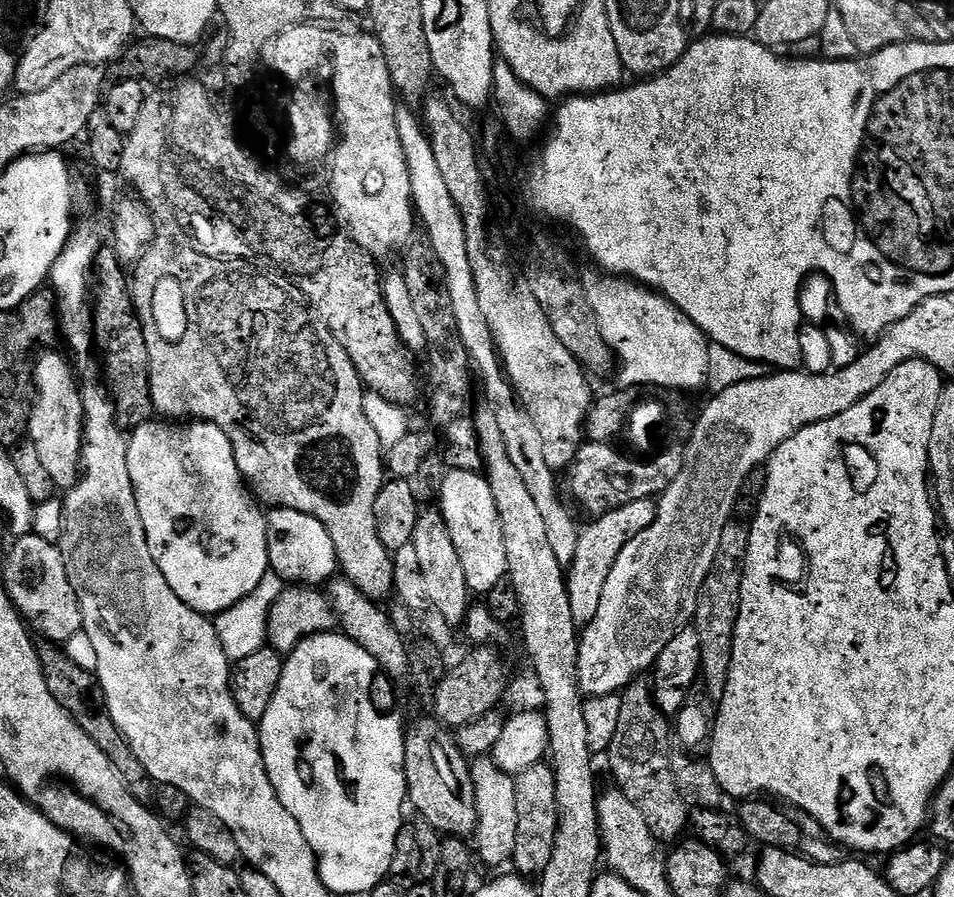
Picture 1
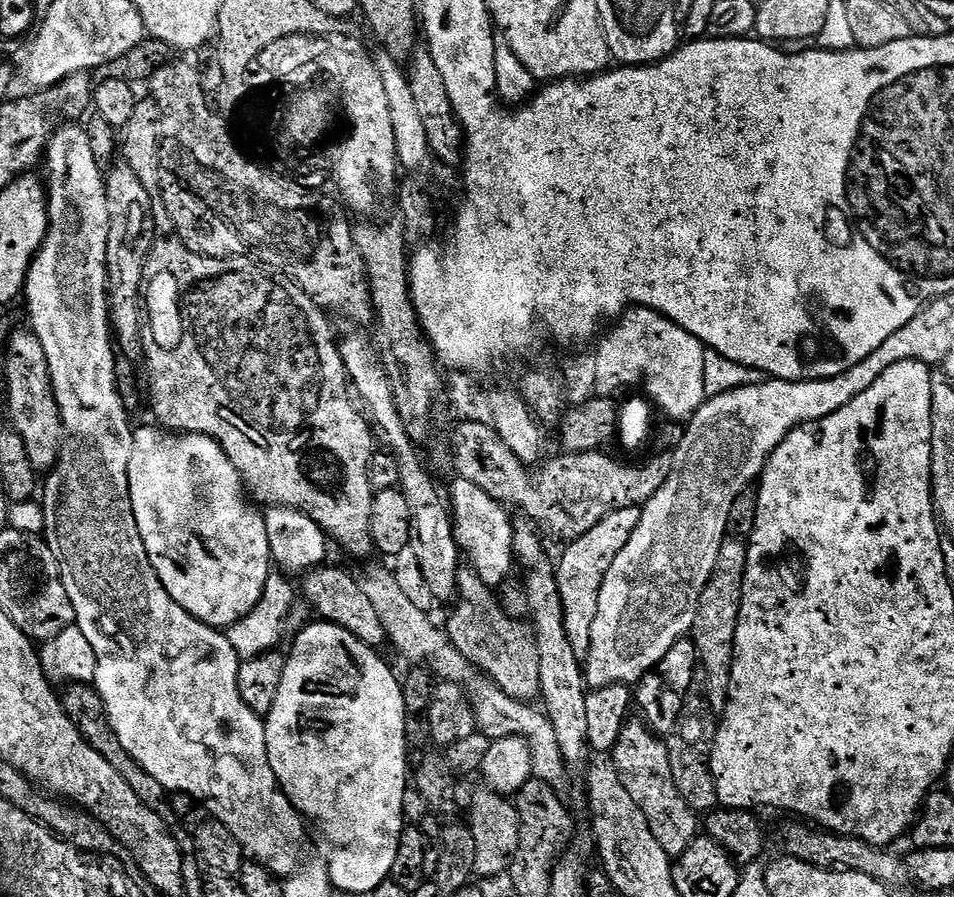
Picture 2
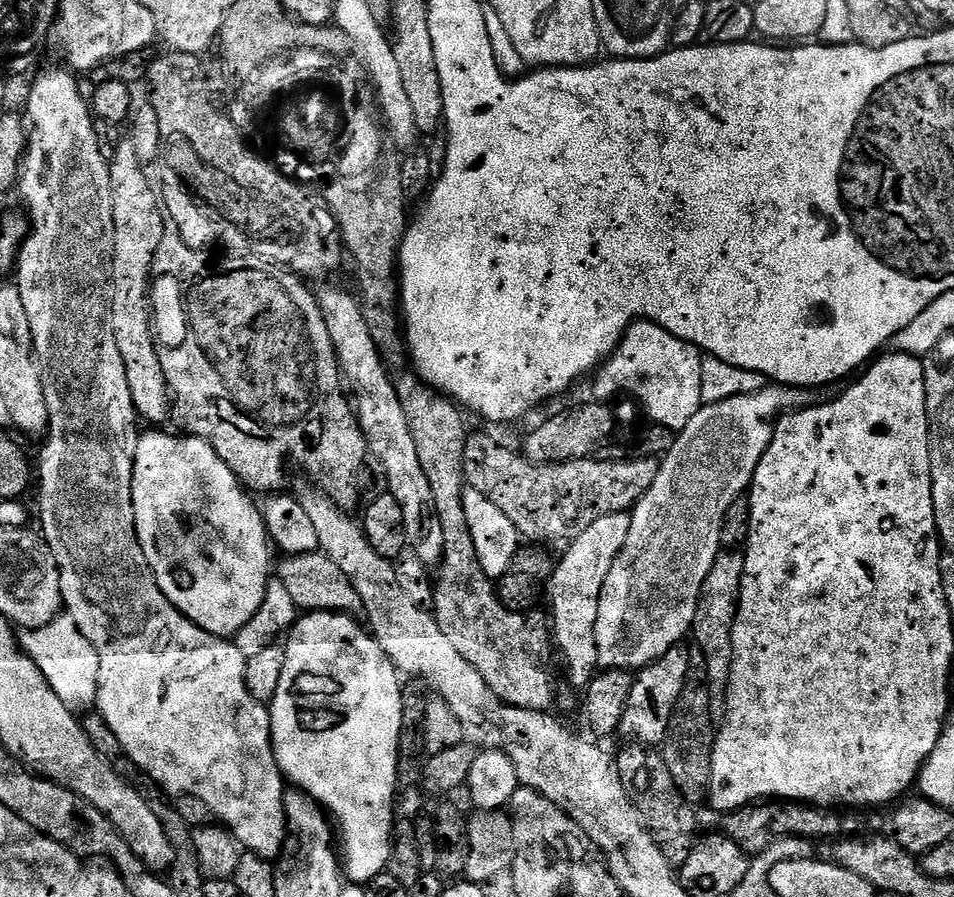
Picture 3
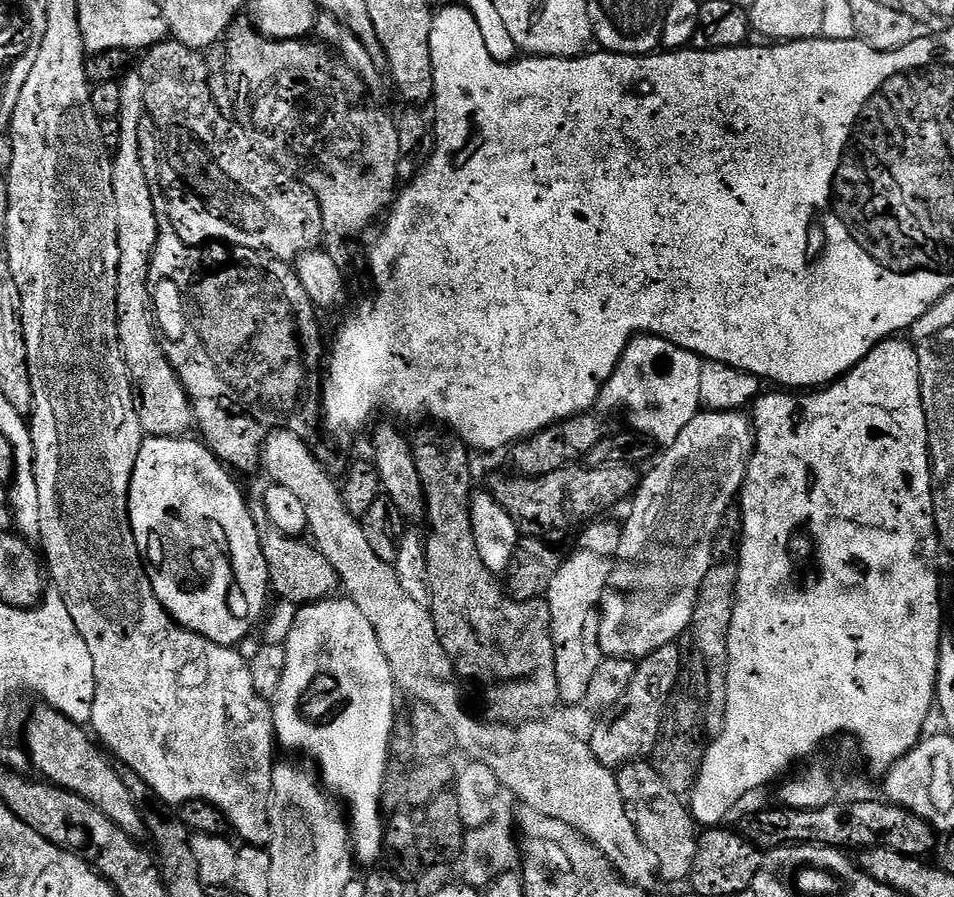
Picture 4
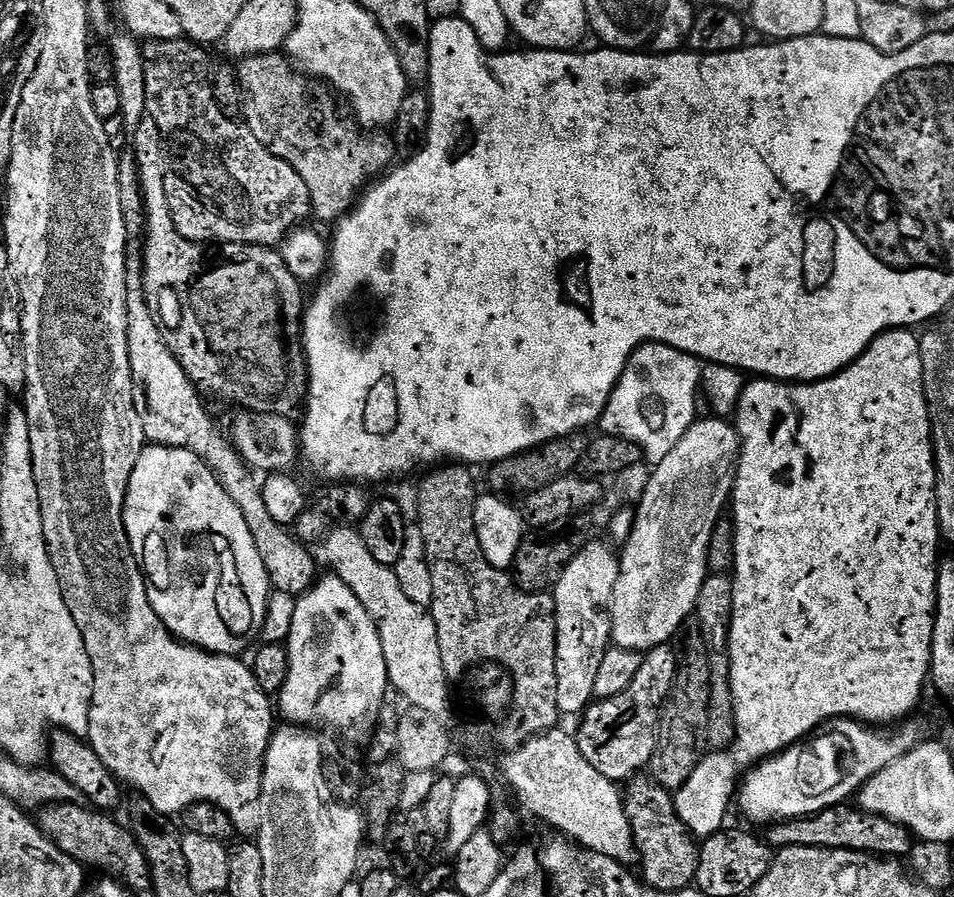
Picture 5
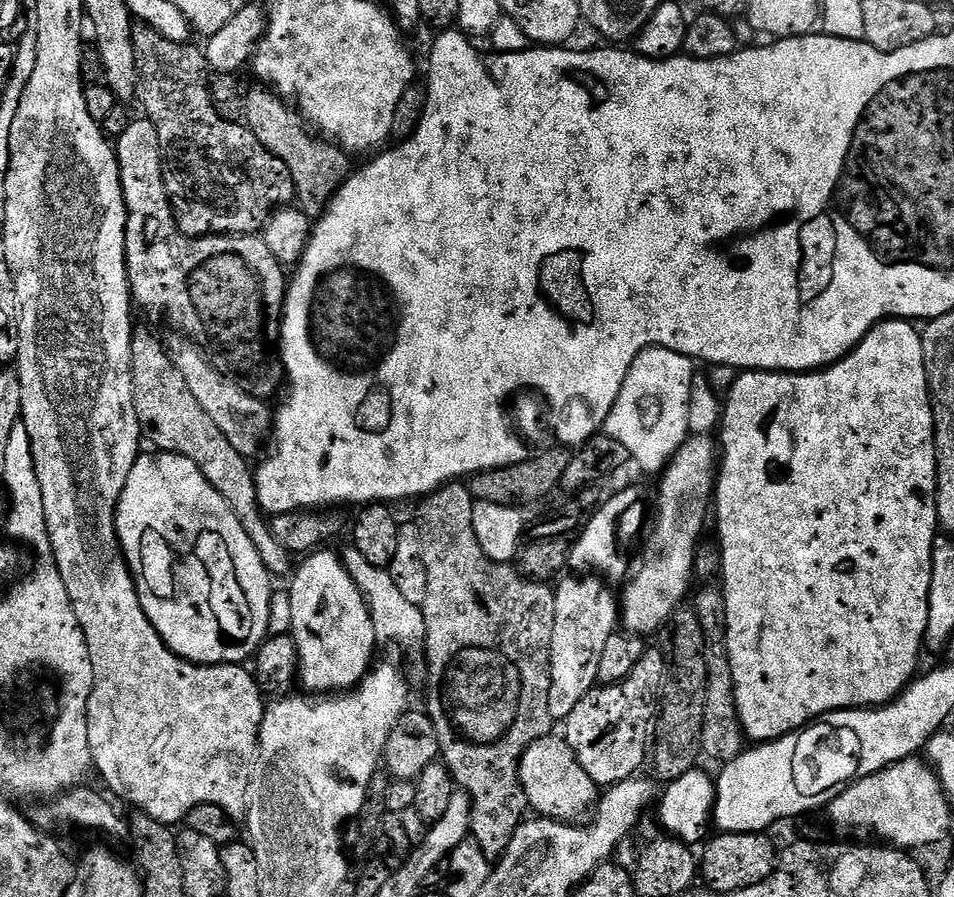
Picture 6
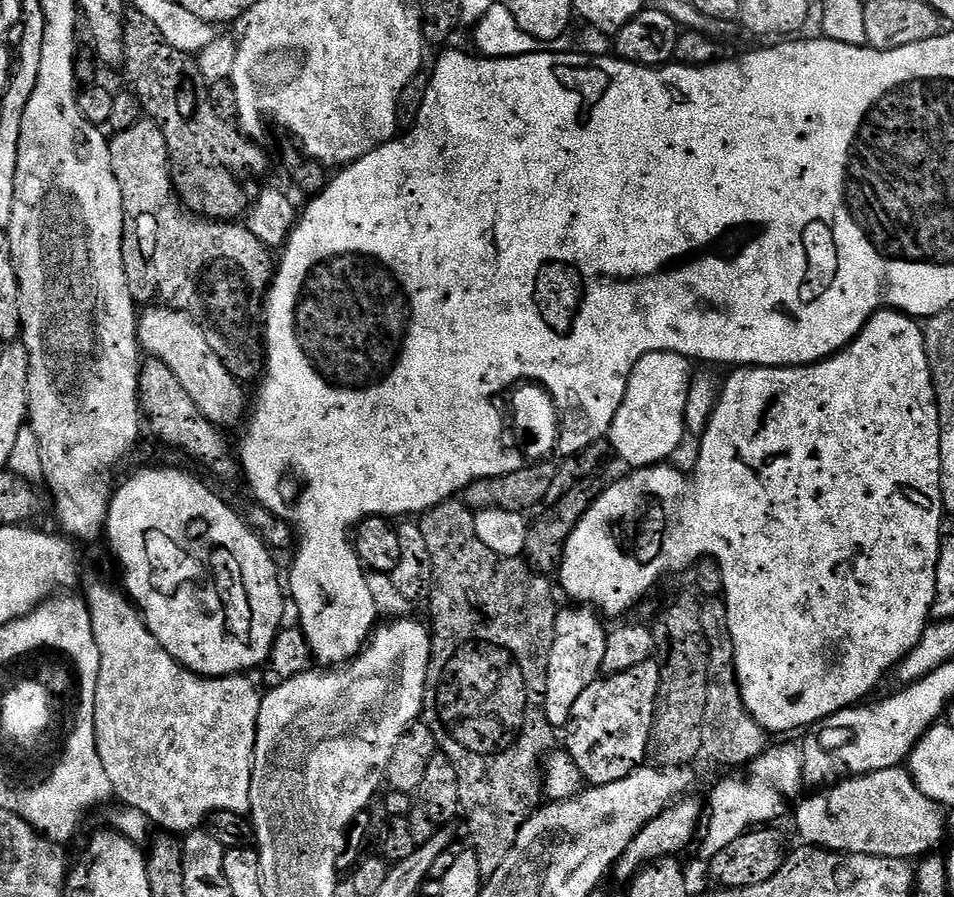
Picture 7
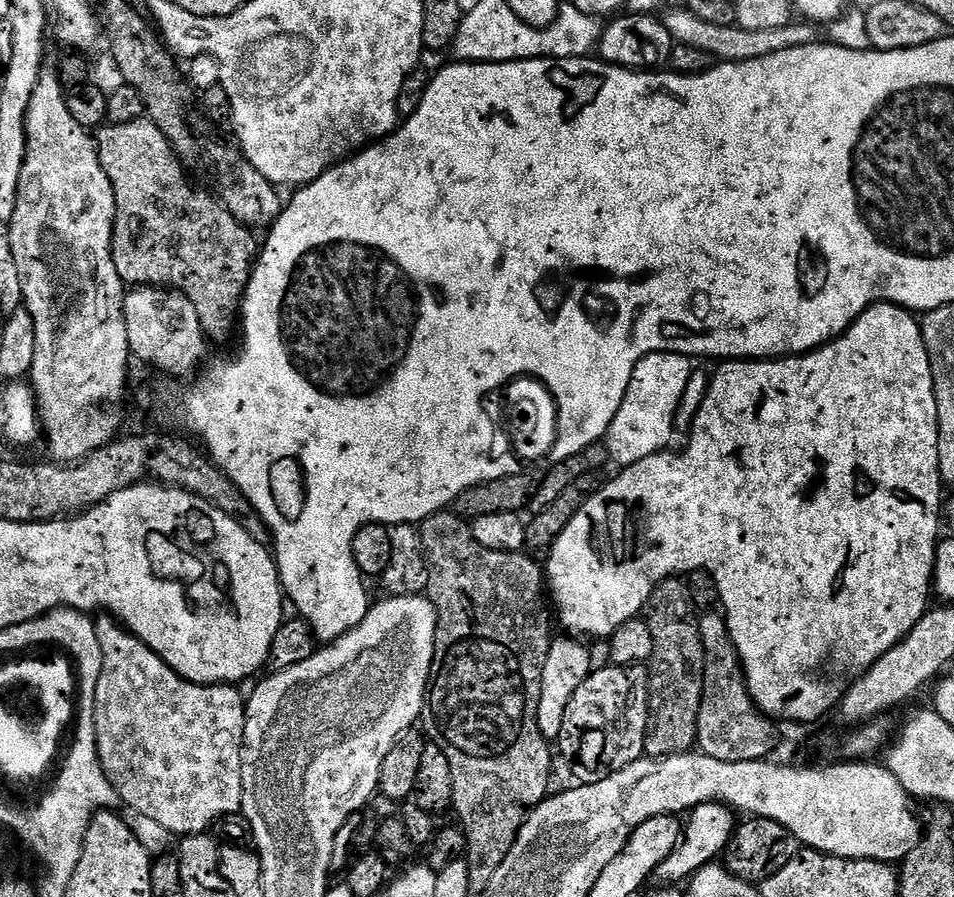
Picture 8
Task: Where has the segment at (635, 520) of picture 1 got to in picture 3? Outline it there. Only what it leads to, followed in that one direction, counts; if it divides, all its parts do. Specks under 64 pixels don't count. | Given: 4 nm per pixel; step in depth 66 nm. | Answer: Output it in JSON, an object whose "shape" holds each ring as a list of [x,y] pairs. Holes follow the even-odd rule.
{"shape":[[[628,512],[606,514],[606,518],[598,518],[591,526],[582,530],[578,538],[574,538],[567,545],[564,557],[555,561],[552,570],[552,579],[546,589],[547,599],[552,599],[552,612],[550,611],[550,628],[554,633],[554,644],[558,649],[558,656],[565,660],[564,668],[568,671],[568,680],[576,690],[587,688],[593,676],[598,671],[598,654],[596,646],[596,622],[598,620],[598,602],[602,594],[602,586],[606,582],[606,574],[610,574],[610,566],[618,558],[622,546],[626,546],[626,534],[630,534],[631,515]]]}

